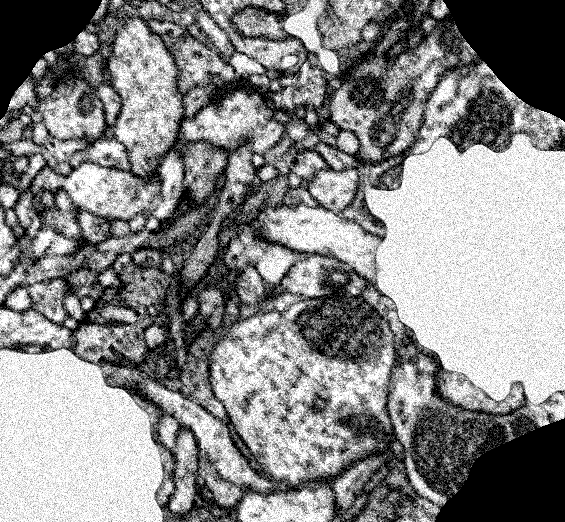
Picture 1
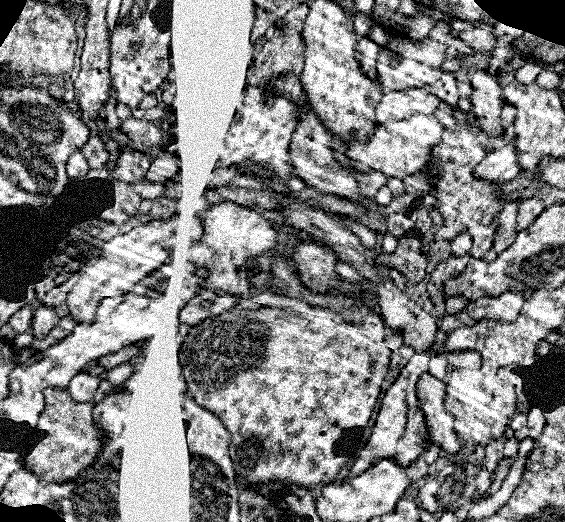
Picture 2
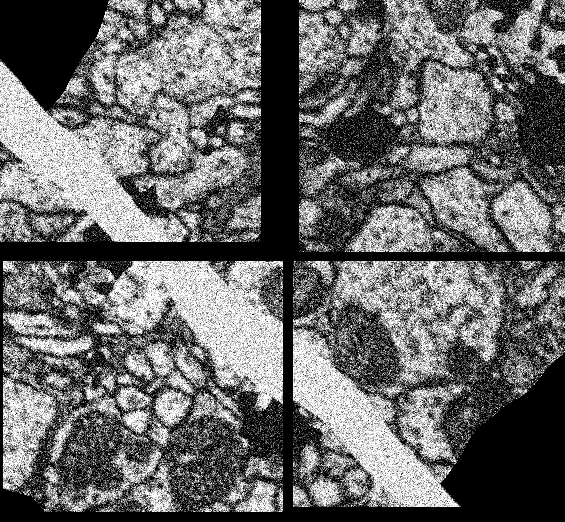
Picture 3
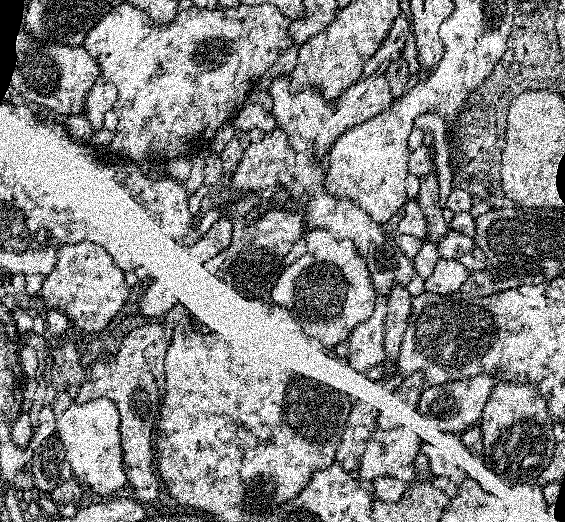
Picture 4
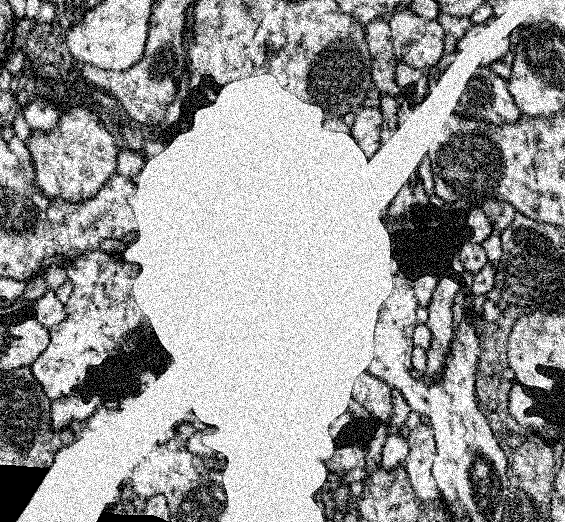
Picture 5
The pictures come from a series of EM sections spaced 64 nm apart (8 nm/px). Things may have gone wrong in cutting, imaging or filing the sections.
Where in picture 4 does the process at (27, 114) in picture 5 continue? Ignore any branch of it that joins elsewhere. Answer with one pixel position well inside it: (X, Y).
(59, 321)

